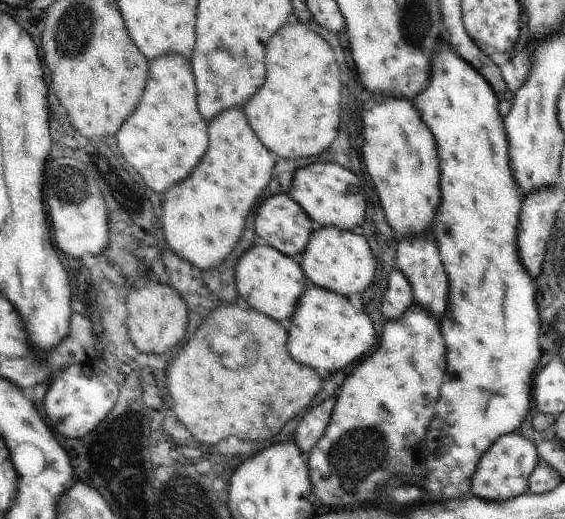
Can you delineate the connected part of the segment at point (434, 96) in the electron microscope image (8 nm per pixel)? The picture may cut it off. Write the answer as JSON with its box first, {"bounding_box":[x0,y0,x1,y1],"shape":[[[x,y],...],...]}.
{"bounding_box":[414,34,542,502],"shape":[[[442,34],[444,44],[442,44],[442,50],[436,54],[434,58],[434,66],[432,66],[432,78],[430,78],[430,84],[422,90],[422,94],[418,94],[414,98],[418,110],[420,110],[420,116],[424,120],[424,124],[432,130],[436,142],[438,142],[438,156],[440,156],[440,190],[442,190],[442,204],[438,208],[438,214],[434,218],[434,228],[436,228],[436,236],[438,236],[438,250],[440,250],[440,256],[442,256],[442,262],[444,262],[444,270],[448,274],[448,284],[450,284],[450,290],[448,290],[448,310],[446,314],[442,316],[442,334],[444,334],[444,342],[448,346],[448,370],[446,370],[446,376],[444,376],[444,384],[440,388],[440,396],[438,396],[438,402],[436,402],[436,416],[428,428],[428,434],[426,434],[426,446],[428,446],[428,458],[426,458],[426,480],[422,482],[422,488],[424,492],[428,494],[428,500],[430,502],[444,502],[444,500],[452,500],[452,498],[470,498],[470,488],[472,488],[472,476],[476,474],[476,468],[478,468],[478,462],[480,462],[480,456],[502,436],[502,434],[508,434],[508,432],[514,432],[522,420],[526,418],[530,406],[532,406],[532,374],[534,374],[534,368],[542,356],[540,352],[540,342],[538,342],[538,336],[540,336],[540,316],[538,316],[538,306],[536,306],[536,286],[534,286],[534,280],[532,276],[526,272],[526,268],[522,266],[520,262],[520,256],[518,256],[518,224],[520,224],[520,202],[522,202],[522,194],[516,186],[516,180],[512,176],[512,168],[510,168],[510,154],[508,154],[508,138],[506,138],[506,132],[504,132],[504,120],[502,116],[498,114],[498,98],[494,94],[494,90],[490,88],[490,84],[474,70],[474,66],[470,66],[458,52],[456,48],[450,46],[450,40],[448,36]]]}

